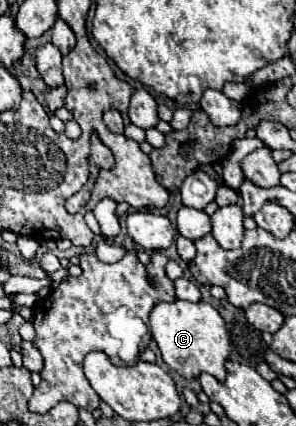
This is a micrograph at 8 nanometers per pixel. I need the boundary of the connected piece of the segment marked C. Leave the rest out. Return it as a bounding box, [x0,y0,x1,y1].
[150,302,230,382]

